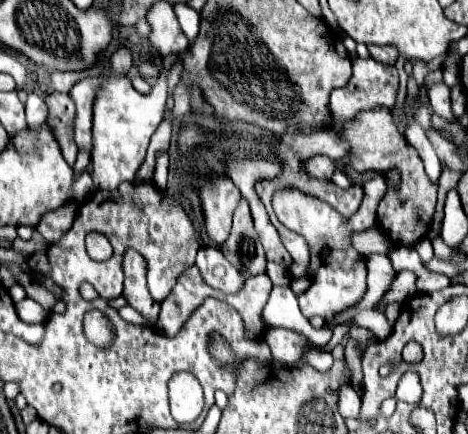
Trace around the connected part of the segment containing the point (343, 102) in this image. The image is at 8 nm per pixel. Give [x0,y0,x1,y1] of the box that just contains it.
[331,58,399,122]

